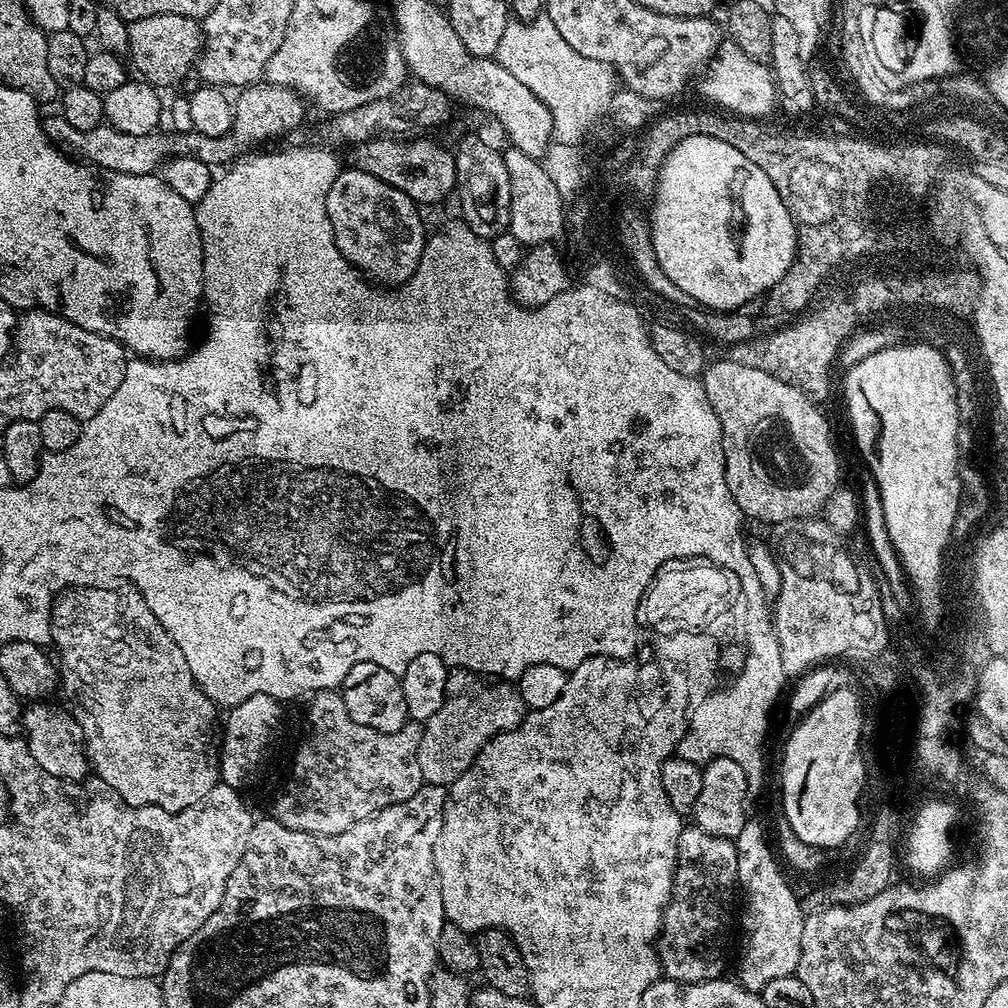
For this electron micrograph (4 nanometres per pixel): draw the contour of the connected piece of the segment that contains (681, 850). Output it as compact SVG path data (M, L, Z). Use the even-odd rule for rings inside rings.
M695 826L681 827L672 897L664 907L658 951L660 971L669 980L697 984L725 975L732 911L738 908L738 854L729 837L715 836Z

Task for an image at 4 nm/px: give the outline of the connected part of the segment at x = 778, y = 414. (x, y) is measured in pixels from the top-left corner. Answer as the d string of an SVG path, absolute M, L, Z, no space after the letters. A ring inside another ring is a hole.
M721 358L707 365L702 373L702 383L706 390L706 398L710 398L710 406L714 414L718 414L718 422L722 422L722 438L724 439L724 469L726 470L726 486L730 486L730 494L734 502L740 508L741 513L749 521L761 520L767 526L775 526L793 520L794 518L815 517L816 512L825 507L828 499L841 487L840 480L840 456L836 453L836 444L832 441L832 432L828 429L828 424L824 421L824 416L819 412L817 401L812 400L802 390L774 378L774 374L766 374L766 370L754 370L754 366L742 366L738 362Z

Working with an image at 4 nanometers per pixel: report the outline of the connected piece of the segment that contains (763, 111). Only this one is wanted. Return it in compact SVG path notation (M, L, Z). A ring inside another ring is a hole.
M731 42L721 43L716 55L703 69L704 81L700 84L700 92L717 109L740 118L764 118L778 108L776 78L771 67L763 60L755 60Z

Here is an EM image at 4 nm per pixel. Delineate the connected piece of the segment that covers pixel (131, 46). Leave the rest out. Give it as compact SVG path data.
M154 14L150 18L138 18L128 25L128 50L127 55L132 56L136 64L148 64L147 83L157 89L165 90L171 84L176 84L188 71L197 67L200 53L204 46L202 24L197 17L183 16L182 14Z

